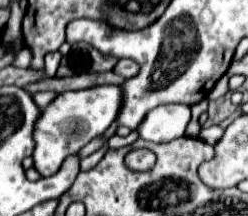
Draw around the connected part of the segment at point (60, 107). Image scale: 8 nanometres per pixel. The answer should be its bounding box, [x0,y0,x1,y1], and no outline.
[33,85,123,177]

